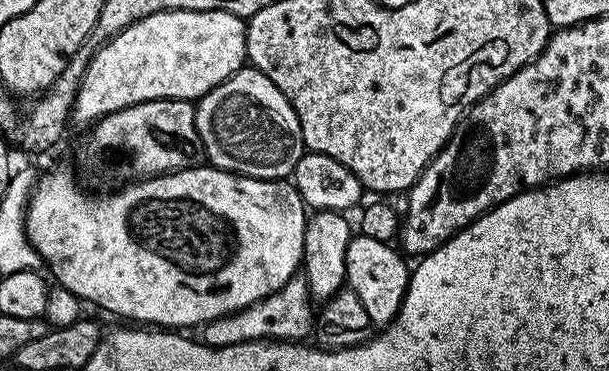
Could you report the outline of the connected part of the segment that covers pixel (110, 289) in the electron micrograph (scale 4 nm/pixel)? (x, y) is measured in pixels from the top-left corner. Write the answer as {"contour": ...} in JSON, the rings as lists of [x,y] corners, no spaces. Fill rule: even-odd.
{"contour":[[[193,167],[180,169],[176,173],[161,173],[131,182],[115,191],[103,195],[83,193],[76,186],[77,178],[60,169],[57,173],[48,173],[37,180],[24,211],[24,234],[28,242],[38,251],[41,262],[56,276],[55,284],[70,291],[81,302],[89,301],[108,313],[117,313],[120,317],[129,317],[129,322],[143,323],[148,327],[163,327],[168,331],[188,331],[191,325],[202,327],[206,322],[230,313],[237,313],[248,305],[266,299],[274,291],[297,276],[304,259],[304,223],[306,206],[299,192],[292,183],[281,179],[278,181],[263,181],[253,177],[242,177],[238,173],[228,173],[225,169],[211,167]]]}

